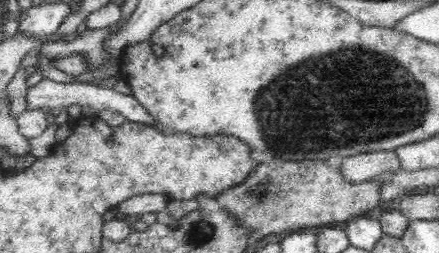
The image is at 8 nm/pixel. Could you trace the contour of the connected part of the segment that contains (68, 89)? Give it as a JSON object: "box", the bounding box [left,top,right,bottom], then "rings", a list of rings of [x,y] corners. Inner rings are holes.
{"box":[25,79,156,125],"rings":[[[42,79],[38,84],[28,87],[26,92],[25,103],[27,110],[58,112],[59,108],[68,108],[69,106],[89,106],[93,112],[99,113],[101,110],[111,110],[112,112],[120,112],[128,121],[142,122],[152,125],[156,122],[155,118],[136,100],[133,95],[118,93],[112,88],[101,88],[89,82],[87,83],[60,83],[51,79]]]}

